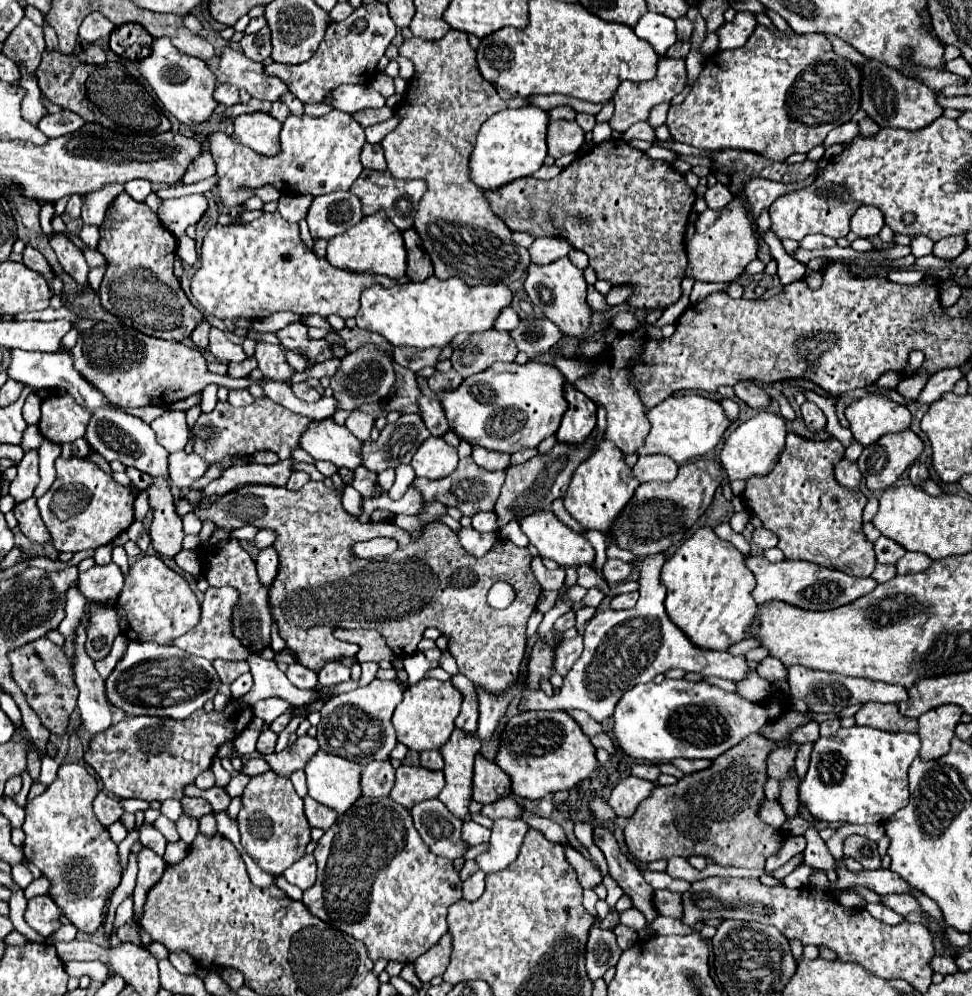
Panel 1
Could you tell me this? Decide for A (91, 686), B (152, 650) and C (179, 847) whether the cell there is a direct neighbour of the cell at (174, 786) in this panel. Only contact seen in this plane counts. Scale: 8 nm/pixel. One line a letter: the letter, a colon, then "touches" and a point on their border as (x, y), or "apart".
A: touches (104, 731)
B: touches (162, 717)
C: apart

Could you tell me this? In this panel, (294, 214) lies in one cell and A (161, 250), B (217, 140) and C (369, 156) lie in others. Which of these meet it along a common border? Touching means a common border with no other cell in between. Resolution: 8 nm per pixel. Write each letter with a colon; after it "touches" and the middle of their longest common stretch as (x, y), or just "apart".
A: apart
B: touches (299, 193)
C: apart

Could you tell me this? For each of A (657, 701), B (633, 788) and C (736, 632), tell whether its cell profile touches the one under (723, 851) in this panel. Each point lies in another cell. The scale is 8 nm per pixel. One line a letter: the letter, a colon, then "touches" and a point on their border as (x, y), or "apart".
A: touches (735, 744)
B: touches (641, 802)
C: apart

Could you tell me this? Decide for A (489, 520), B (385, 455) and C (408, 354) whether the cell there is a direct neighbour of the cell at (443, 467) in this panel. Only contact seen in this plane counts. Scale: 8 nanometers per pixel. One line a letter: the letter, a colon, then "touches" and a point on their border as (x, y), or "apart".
A: apart
B: touches (418, 448)
C: apart

